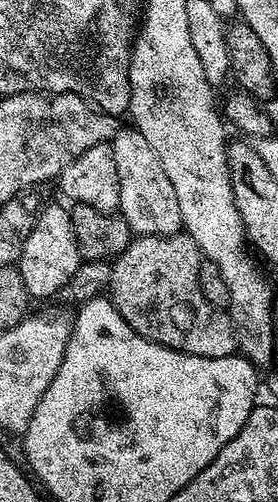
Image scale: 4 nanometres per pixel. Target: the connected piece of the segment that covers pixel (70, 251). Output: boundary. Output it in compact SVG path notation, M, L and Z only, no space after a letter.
M46 204L35 216L34 226L22 245L19 260L21 278L27 287L30 298L54 297L61 292L61 288L75 275L81 265L79 247L75 243L75 231L71 227L69 209L61 205Z

